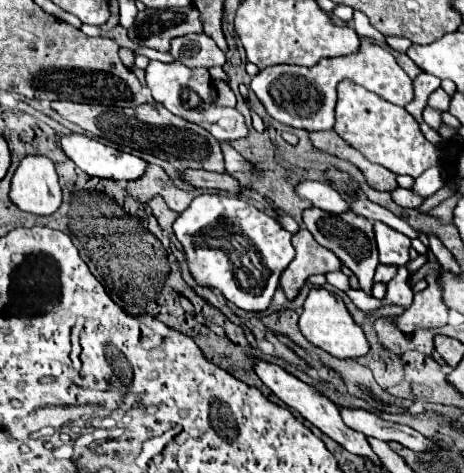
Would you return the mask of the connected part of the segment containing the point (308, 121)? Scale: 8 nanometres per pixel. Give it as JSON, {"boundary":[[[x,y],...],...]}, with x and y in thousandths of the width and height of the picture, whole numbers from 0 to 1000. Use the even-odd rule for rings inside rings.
{"boundary":[[[778,76],[774,85],[778,97],[769,114],[731,118],[731,123],[692,123],[675,144],[623,140],[623,135],[580,140],[541,169],[541,186],[554,199],[554,207],[571,220],[584,249],[631,271],[653,271],[662,279],[718,271],[722,224],[726,224],[726,178],[744,165],[791,186],[795,195],[825,203],[830,211],[856,224],[873,228],[877,220],[886,220],[894,207],[890,169],[851,131],[847,114],[817,93],[804,93],[800,80]]]}

